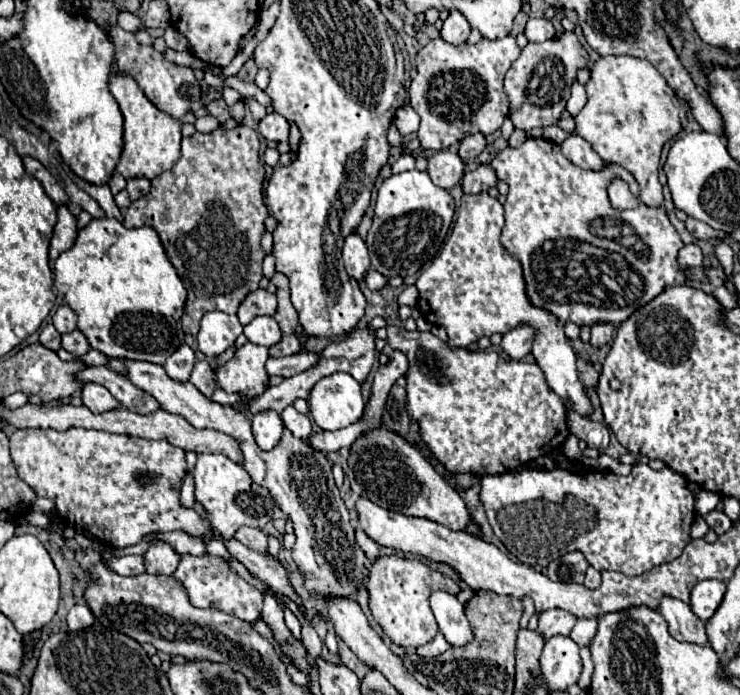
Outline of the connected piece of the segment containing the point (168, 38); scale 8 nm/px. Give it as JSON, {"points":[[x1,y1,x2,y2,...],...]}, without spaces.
{"points":[[169,26,167,30,165,30,165,42,167,42,167,46,169,48,173,48,173,50,177,50,177,52,185,52,185,50,189,50,189,42,187,42,187,38,181,34,181,32,177,32,173,26]]}

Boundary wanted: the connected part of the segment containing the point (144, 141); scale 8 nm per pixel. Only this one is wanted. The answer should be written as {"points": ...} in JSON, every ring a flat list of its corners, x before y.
{"points":[[113,70,109,76,109,90,115,96,123,118,125,118,125,134,123,134,123,154,117,164,117,172,123,178,155,178,165,170,171,170,175,162,179,160,179,144,181,144,181,124,179,120,171,118,169,114,163,114,157,110,147,96,141,92,137,82,121,74,119,70]]}

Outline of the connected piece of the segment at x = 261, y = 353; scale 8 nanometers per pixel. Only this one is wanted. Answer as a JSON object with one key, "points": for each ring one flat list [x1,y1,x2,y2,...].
{"points":[[247,342,245,346,241,346,235,356,217,368,217,386,221,390,225,390,227,394,239,394,239,402,235,404,239,408,239,404,243,404,243,400,251,400,251,396,261,396,267,388,269,388,269,374,265,370,265,362,267,362,267,348,259,346,259,344,251,344]]}

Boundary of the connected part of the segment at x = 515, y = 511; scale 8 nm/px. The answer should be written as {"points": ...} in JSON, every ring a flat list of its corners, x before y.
{"points":[[635,464,629,476,617,476,611,472,579,476,561,468,551,472,525,468,521,472,481,476,481,502,495,536,519,562,529,566,549,566,553,560,559,560,559,556,577,550,583,552,587,562,599,572,615,570,629,578,679,558,685,544,691,540,689,530,695,520,695,498,683,476,671,468,655,472,645,464]]}

